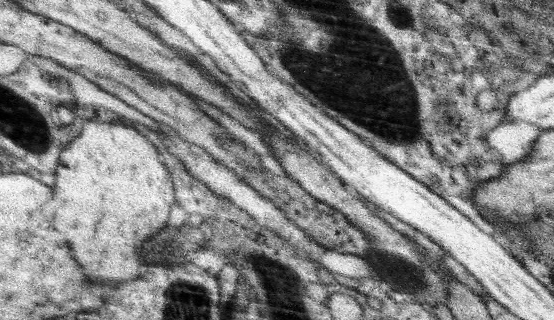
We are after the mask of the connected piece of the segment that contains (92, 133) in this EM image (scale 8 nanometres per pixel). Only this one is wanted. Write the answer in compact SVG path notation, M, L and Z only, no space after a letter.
M120 118L116 119L116 121L108 122L107 124L104 122L86 120L82 122L80 135L77 135L62 151L57 174L60 175L58 185L56 185L56 189L58 189L58 201L56 201L56 203L58 203L58 205L46 205L46 215L48 215L48 219L50 219L50 223L52 223L54 229L60 231L60 233L64 233L68 238L68 244L74 249L78 263L84 265L84 274L86 277L90 277L90 279L96 281L96 283L110 281L110 279L136 279L136 277L138 277L138 267L142 265L142 261L140 261L140 257L138 257L138 253L136 253L136 249L140 248L138 245L142 245L152 233L156 234L158 230L166 225L168 215L170 215L170 209L172 209L172 205L176 203L176 201L174 201L172 174L168 172L168 168L166 168L164 163L158 158L158 148L156 148L146 136L138 132L133 125L130 126L130 124L126 124L126 122L121 121Z

